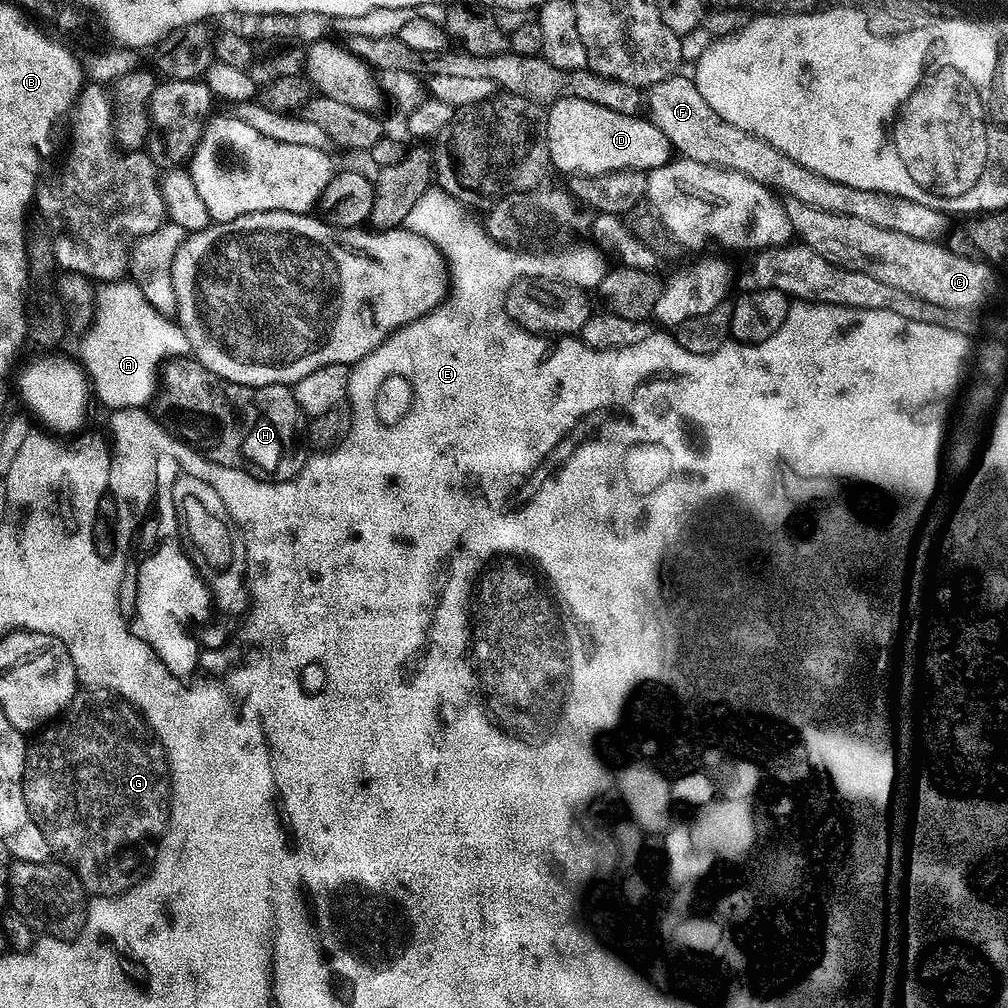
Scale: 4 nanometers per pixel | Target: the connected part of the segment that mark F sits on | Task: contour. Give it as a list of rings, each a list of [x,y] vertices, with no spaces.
[[[682,75],[668,76],[664,81],[649,87],[646,92],[646,108],[647,111],[652,111],[651,119],[664,131],[671,147],[680,151],[677,153],[683,159],[712,164],[715,168],[729,168],[738,174],[746,174],[746,178],[754,178],[754,182],[765,184],[777,194],[793,196],[798,202],[816,211],[862,218],[863,221],[885,230],[898,231],[914,238],[926,240],[933,235],[932,232],[947,230],[949,217],[941,209],[926,206],[924,201],[911,195],[895,196],[874,190],[858,190],[854,186],[846,186],[842,182],[834,182],[830,178],[820,176],[806,166],[794,162],[770,142],[714,114],[706,98],[698,94],[695,79],[688,77],[687,80]]]

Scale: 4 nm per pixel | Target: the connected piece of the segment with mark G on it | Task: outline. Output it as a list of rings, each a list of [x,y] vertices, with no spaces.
[[[88,688],[77,691],[76,697],[68,705],[66,711],[55,722],[49,723],[28,746],[28,757],[24,763],[24,797],[28,808],[36,820],[36,825],[42,830],[44,840],[49,849],[56,852],[61,861],[67,864],[76,877],[84,883],[85,893],[96,898],[111,898],[127,892],[136,883],[141,875],[140,867],[144,859],[149,859],[154,845],[163,837],[170,828],[170,773],[168,770],[168,756],[160,741],[156,739],[155,732],[148,727],[143,716],[116,692],[108,688]]]

